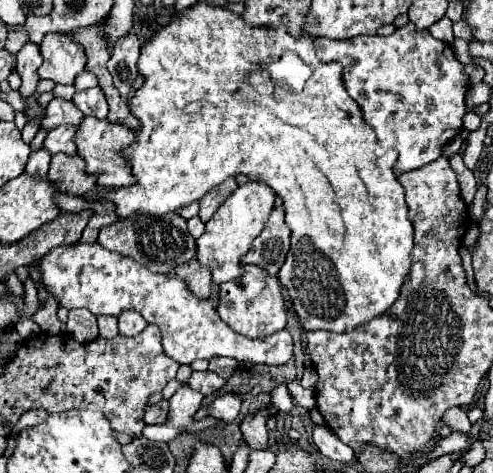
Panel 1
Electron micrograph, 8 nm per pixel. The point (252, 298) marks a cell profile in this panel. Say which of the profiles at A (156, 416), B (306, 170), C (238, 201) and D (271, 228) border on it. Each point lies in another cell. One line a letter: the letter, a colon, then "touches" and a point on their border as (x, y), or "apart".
A: apart
B: touches (281, 284)
C: touches (233, 279)
D: touches (260, 267)

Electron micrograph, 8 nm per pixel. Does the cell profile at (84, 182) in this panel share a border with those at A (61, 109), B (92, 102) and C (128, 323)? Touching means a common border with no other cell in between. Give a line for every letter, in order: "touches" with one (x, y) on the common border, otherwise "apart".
A: apart
B: apart
C: apart

